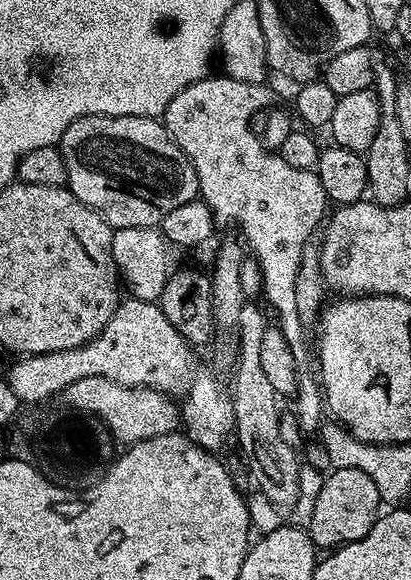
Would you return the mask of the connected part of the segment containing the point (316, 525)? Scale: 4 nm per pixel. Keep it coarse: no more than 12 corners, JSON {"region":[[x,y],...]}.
{"region":[[360,468],[330,470],[307,518],[316,548],[356,542],[381,516]]}

